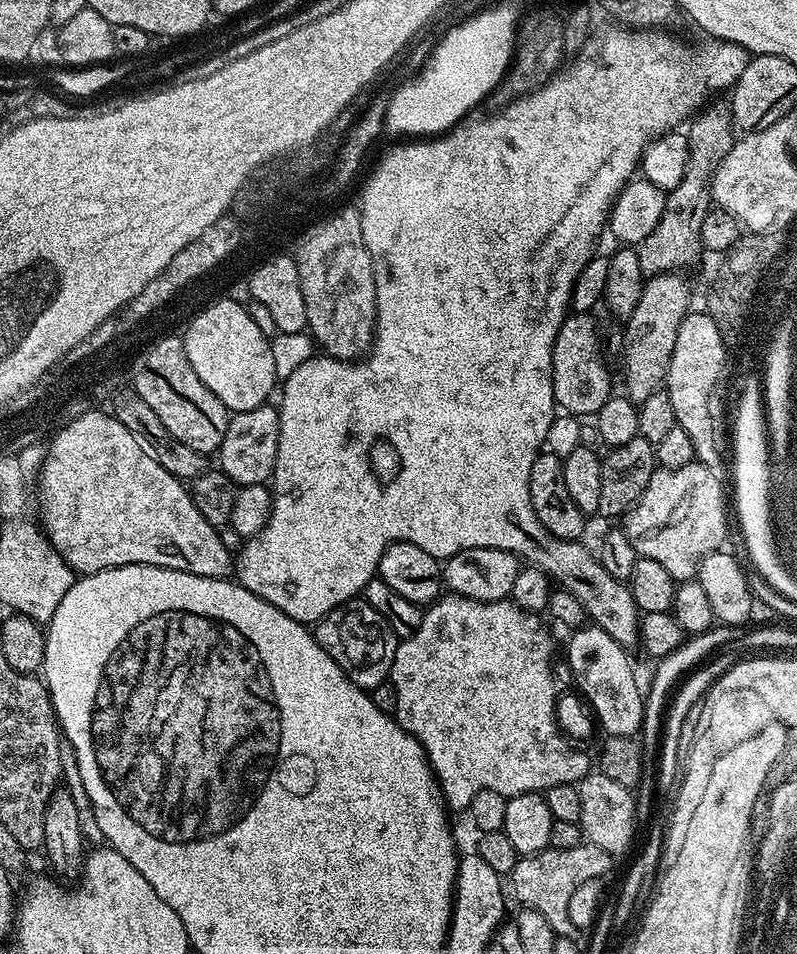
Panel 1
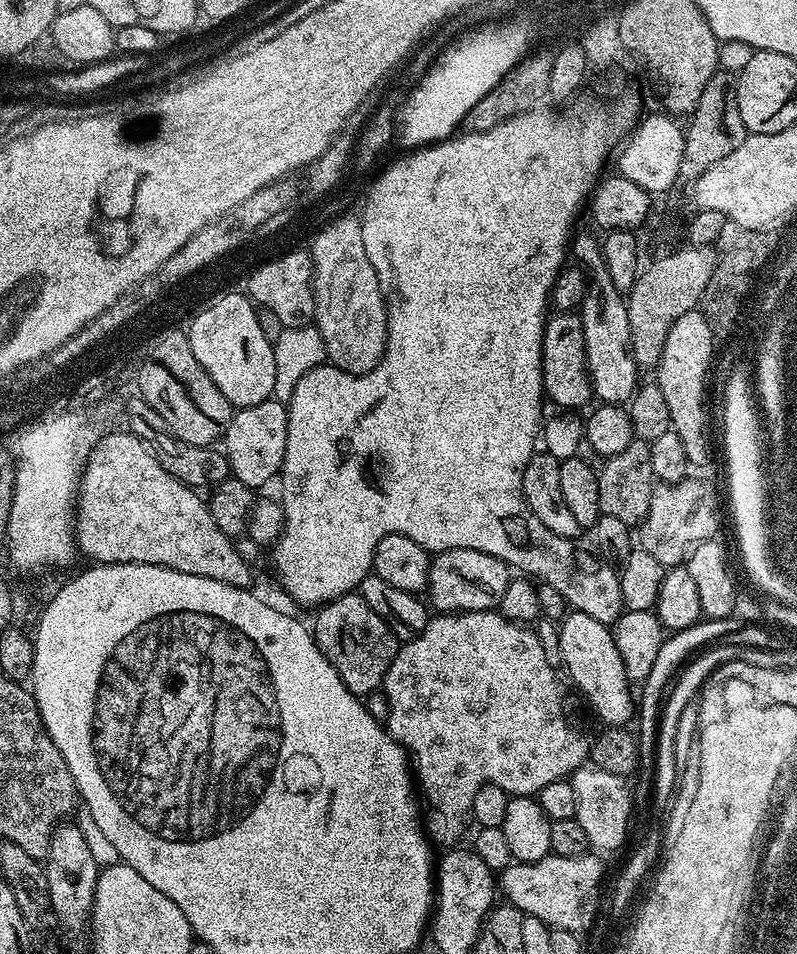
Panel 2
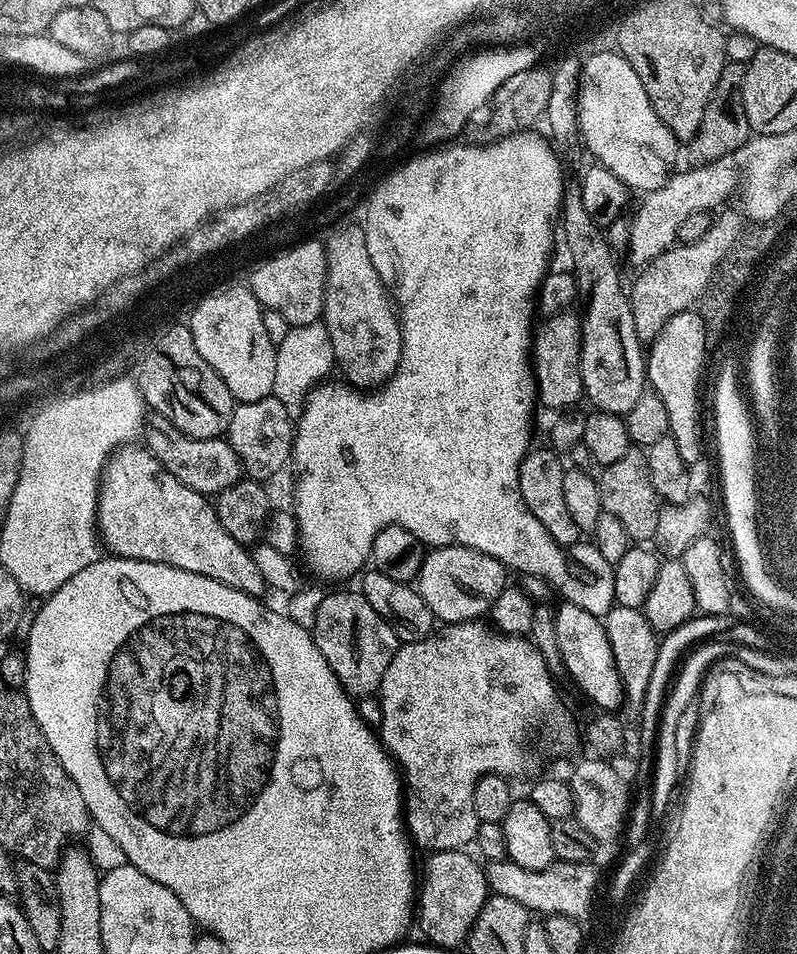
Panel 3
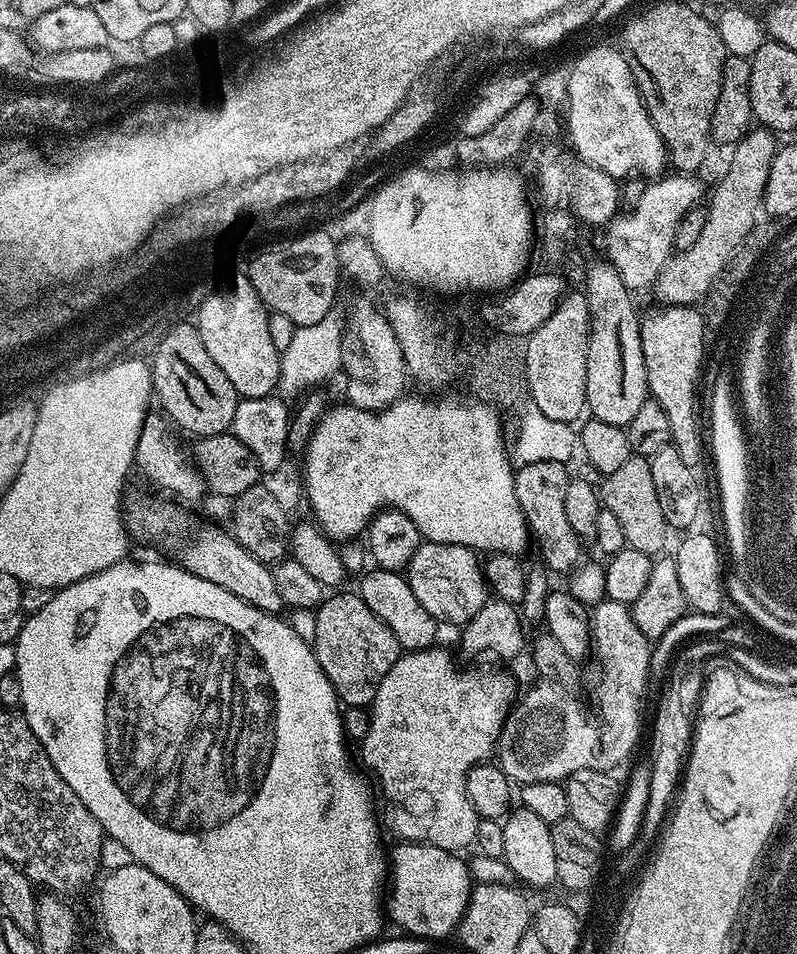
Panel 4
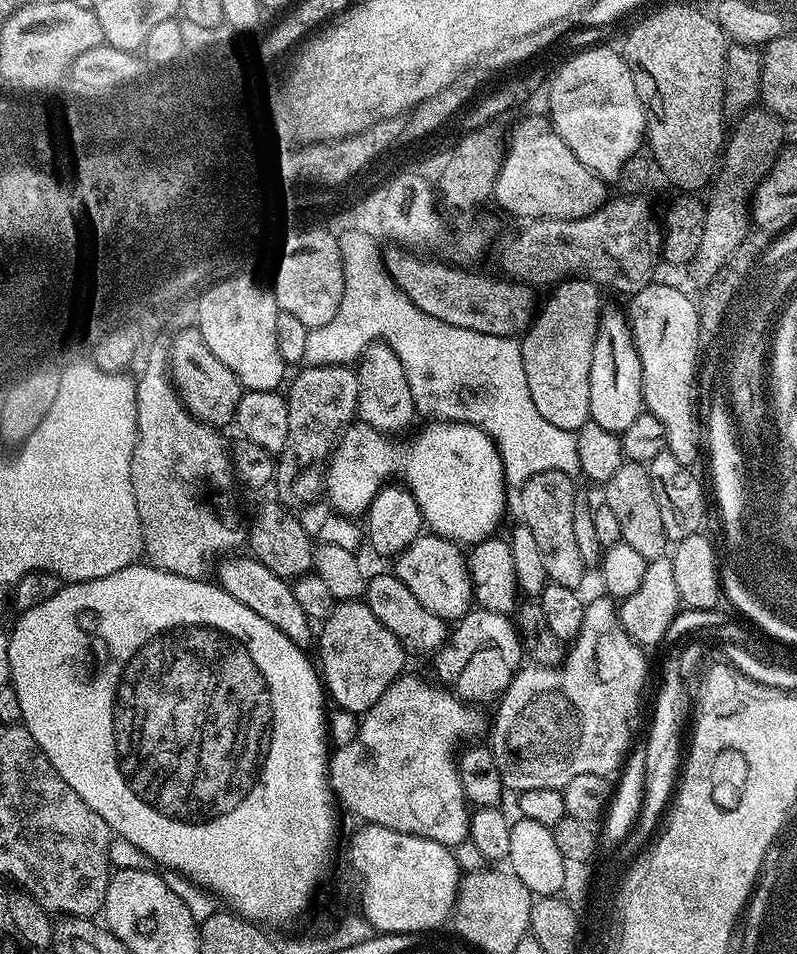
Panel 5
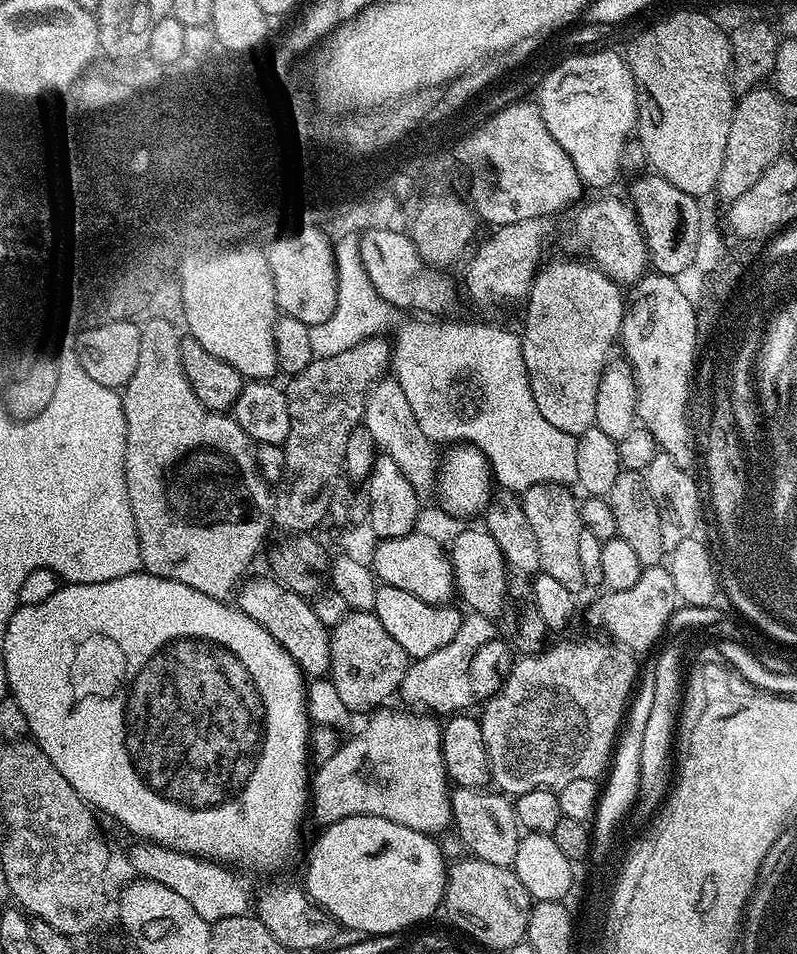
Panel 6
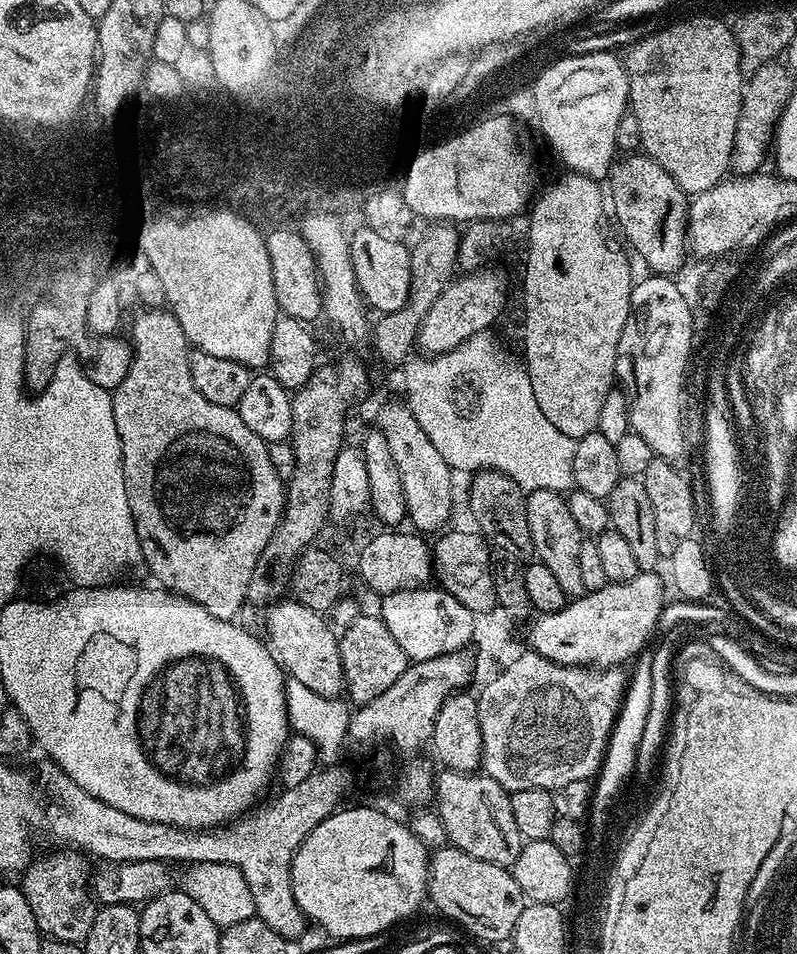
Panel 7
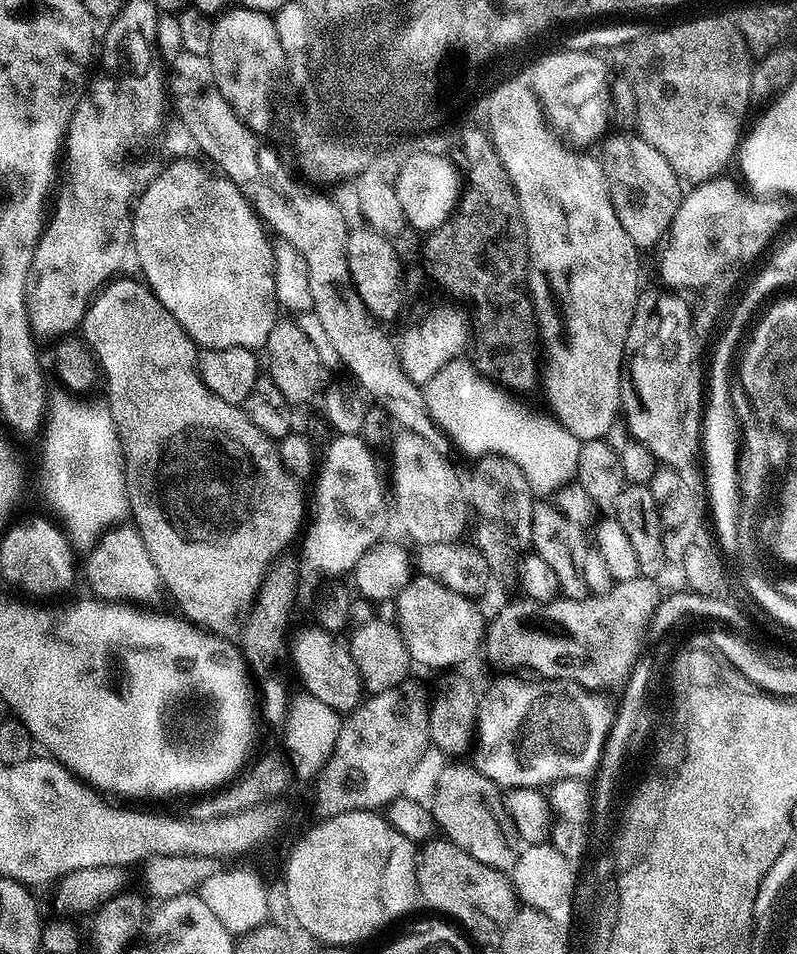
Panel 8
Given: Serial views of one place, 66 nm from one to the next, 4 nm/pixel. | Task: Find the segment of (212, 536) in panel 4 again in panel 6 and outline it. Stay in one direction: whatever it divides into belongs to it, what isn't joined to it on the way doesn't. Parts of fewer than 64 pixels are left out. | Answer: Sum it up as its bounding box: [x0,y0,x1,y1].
[235,576,330,677]

